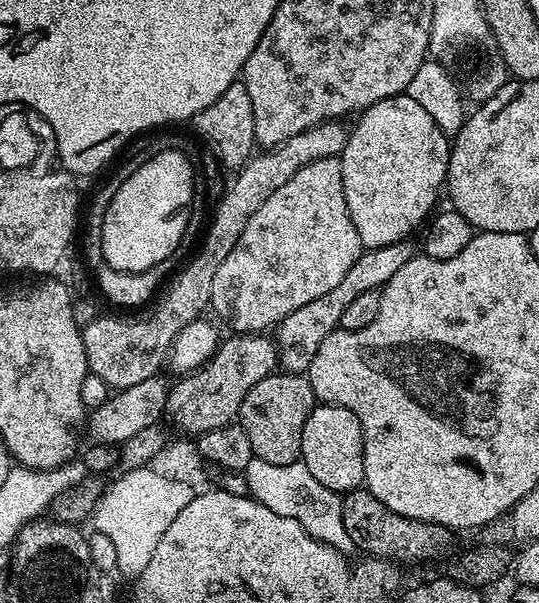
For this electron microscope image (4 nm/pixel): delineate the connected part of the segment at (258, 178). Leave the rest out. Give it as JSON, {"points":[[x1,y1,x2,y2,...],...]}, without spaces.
{"points":[[342,120,318,122,312,128,300,132,300,136,292,136,292,140,263,149,250,157,242,169,231,177,234,179,223,192,214,215,209,215,210,227,206,230,206,239,203,240,198,255,178,275,175,273,169,279,165,287,166,295,164,290,157,299,159,302,154,315,147,322,97,316,81,327,89,373,104,380,115,391,132,388,132,384,140,384,140,380,148,380,159,373,163,369,162,364,164,366,167,361,177,334,185,325,192,324,207,313,212,296,212,276,216,276,216,268,224,264,224,256,228,256,228,252,236,248,236,240,240,240,240,232,244,232,256,208,260,208,260,204,264,204,264,200,268,200,268,196,272,196,272,192,276,192,280,184,300,172,304,164,312,164,312,160,339,157,344,152,344,144,348,144,351,132,351,127,345,126,346,124]]}

